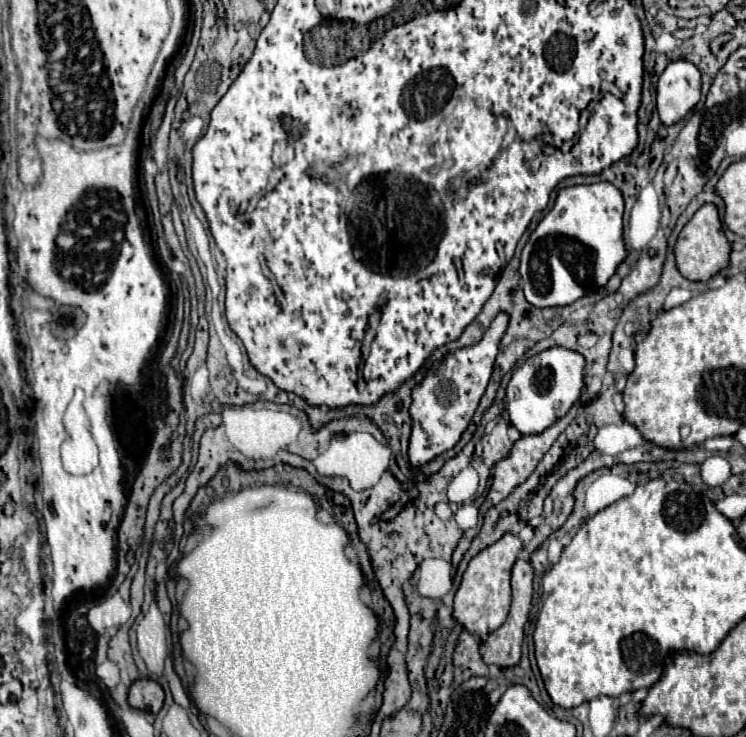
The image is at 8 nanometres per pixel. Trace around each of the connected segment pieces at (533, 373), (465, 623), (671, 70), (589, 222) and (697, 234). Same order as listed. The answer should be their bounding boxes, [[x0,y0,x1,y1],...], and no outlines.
[[506,347,586,435],[452,535,522,637],[656,61,700,125],[520,181,626,307],[674,205,730,281]]

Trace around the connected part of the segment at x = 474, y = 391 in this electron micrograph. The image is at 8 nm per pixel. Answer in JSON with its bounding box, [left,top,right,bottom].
[408,311,510,467]

